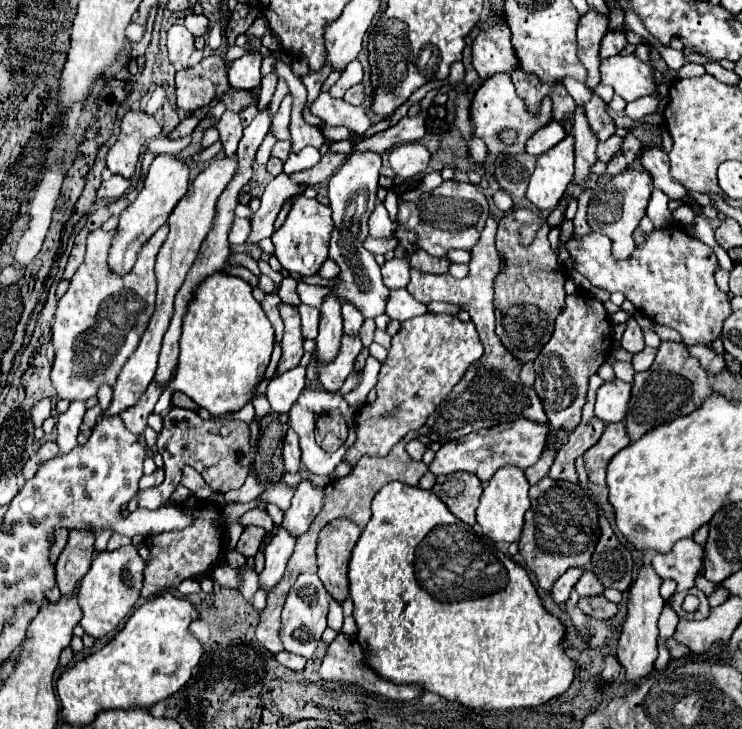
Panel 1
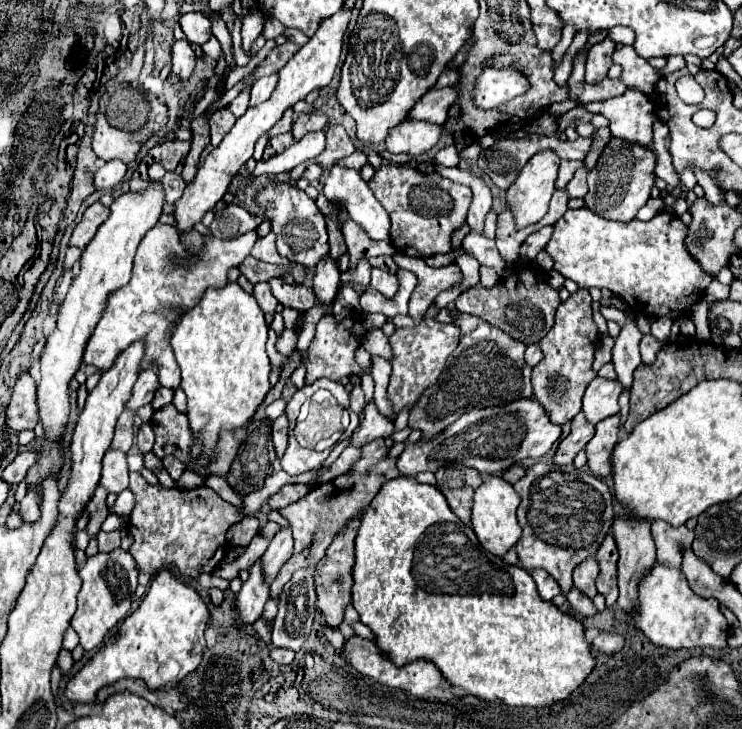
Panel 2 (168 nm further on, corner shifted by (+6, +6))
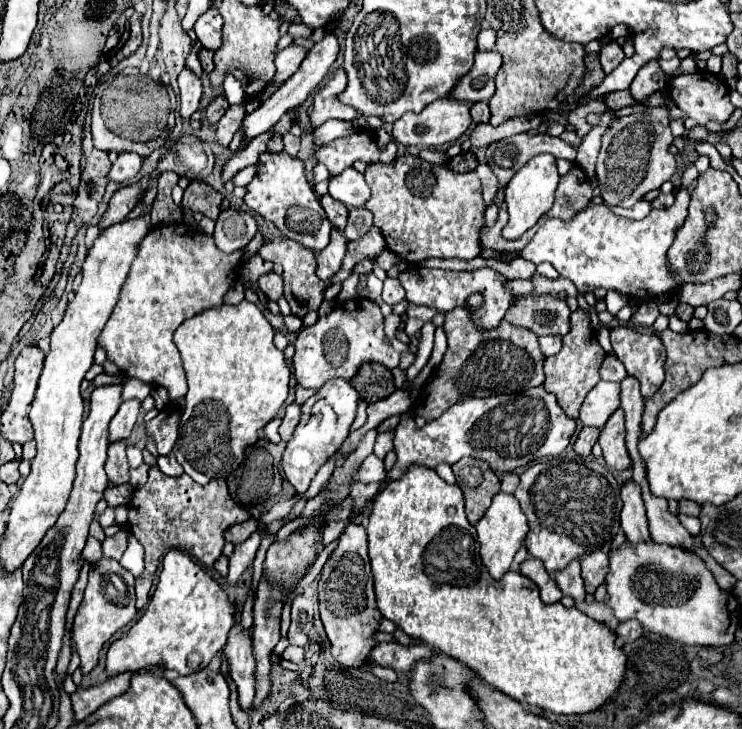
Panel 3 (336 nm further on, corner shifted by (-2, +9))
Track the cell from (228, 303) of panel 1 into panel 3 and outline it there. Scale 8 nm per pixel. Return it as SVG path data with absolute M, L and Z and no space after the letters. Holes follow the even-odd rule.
M242 301L234 307L222 305L214 311L202 311L178 327L174 341L188 375L188 393L178 423L178 441L172 451L184 473L190 475L196 483L204 485L210 479L226 479L232 471L236 471L236 467L240 467L244 461L246 447L258 443L258 431L278 415L280 405L286 401L290 369L286 365L284 353L278 351L272 343L272 337L274 329L258 305L248 301Z

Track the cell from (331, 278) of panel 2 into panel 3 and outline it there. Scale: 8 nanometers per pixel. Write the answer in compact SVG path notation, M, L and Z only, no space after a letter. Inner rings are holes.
M338 229L330 231L328 247L324 247L322 251L316 253L320 279L330 279L340 269L340 263L344 259L344 251L346 251L346 243L348 243L346 237Z

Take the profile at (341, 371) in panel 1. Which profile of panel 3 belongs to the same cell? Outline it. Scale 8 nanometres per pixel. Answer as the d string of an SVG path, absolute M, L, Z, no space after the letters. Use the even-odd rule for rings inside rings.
M362 297L344 301L334 307L332 313L320 317L316 325L304 329L298 335L294 347L294 379L300 387L306 389L320 389L326 381L334 377L352 379L358 367L366 361L380 363L386 369L394 369L400 363L400 353L392 349L384 335L384 317L378 303Z

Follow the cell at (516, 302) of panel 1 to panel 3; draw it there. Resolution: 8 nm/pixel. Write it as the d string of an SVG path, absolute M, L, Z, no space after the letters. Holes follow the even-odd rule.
M528 295L528 299L520 299L504 319L536 335L566 335L570 331L570 309L566 301L550 295Z

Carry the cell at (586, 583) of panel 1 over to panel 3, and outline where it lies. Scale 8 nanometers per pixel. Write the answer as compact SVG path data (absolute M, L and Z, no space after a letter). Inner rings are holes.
M594 551L592 555L584 555L580 563L582 563L582 579L584 579L586 593L594 593L596 587L604 583L608 555L604 551Z

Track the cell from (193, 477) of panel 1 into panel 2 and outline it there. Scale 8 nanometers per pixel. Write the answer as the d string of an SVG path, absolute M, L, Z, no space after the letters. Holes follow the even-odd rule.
M166 456L162 462L164 462L164 468L168 470L168 474L170 474L174 480L176 480L176 478L180 480L180 476L182 476L184 470L186 470L184 464L182 464L178 458L174 458L174 456Z

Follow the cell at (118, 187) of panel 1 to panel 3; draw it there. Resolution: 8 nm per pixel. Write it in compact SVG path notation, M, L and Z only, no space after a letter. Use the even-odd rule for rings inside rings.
M120 153L118 159L112 163L112 169L110 169L110 175L108 175L110 181L122 183L122 181L132 179L140 171L142 161L144 161L144 157L140 157L136 153Z

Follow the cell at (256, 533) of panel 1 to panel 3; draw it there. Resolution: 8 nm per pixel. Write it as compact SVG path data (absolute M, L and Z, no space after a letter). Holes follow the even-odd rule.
M246 519L244 523L234 523L228 527L228 531L224 533L224 539L238 545L238 543L244 543L254 531L258 529L258 523L254 519Z

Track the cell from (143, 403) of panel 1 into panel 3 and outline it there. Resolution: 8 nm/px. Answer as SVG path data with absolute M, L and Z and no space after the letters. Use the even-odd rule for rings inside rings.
M126 441L114 443L108 447L106 475L114 485L128 483L128 459L126 459Z

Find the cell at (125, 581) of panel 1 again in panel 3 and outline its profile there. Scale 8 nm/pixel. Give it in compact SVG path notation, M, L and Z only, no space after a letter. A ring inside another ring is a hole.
M100 559L94 569L90 571L88 585L84 591L84 599L78 607L78 613L72 623L72 641L76 647L76 653L80 655L80 669L82 675L88 675L100 659L100 651L104 643L122 627L132 623L138 615L136 607L136 595L134 595L134 575L126 571L118 561L114 559Z

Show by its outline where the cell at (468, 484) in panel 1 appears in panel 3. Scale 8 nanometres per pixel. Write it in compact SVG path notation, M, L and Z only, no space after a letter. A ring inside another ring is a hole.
M464 457L454 463L452 469L456 475L456 485L466 497L466 517L474 525L490 507L492 497L500 491L500 481L482 459Z

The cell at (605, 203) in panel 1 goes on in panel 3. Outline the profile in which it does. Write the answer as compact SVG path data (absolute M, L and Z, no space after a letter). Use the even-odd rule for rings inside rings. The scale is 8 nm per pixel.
M646 107L624 117L616 117L602 135L602 147L596 161L598 193L606 205L632 207L648 191L658 189L676 171L676 159L670 153L672 131L668 127L668 107Z

